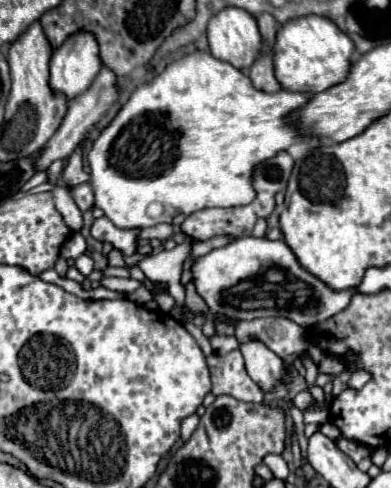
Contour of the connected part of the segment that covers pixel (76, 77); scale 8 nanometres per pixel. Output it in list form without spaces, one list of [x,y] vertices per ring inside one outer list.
[[[87,31],[73,33],[51,57],[51,89],[73,99],[91,85],[101,67],[95,35]]]

